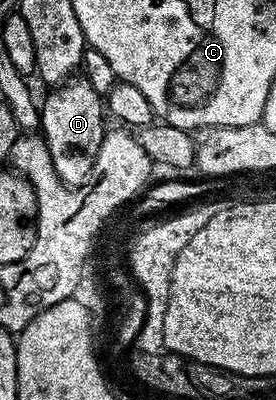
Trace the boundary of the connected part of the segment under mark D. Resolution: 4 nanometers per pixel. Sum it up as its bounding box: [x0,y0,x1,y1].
[39,74,107,186]

